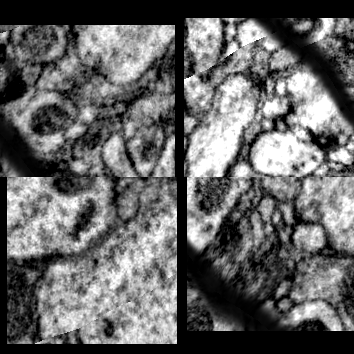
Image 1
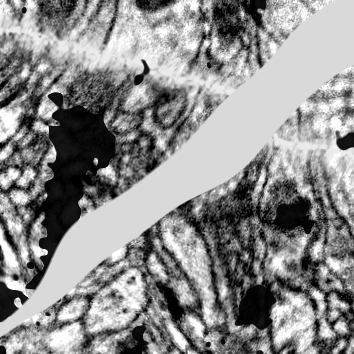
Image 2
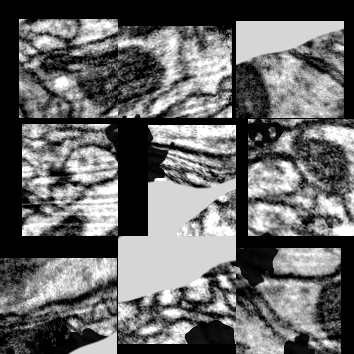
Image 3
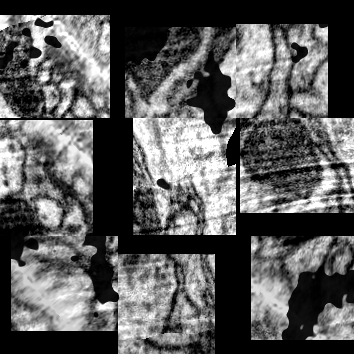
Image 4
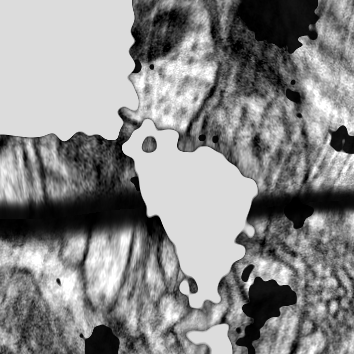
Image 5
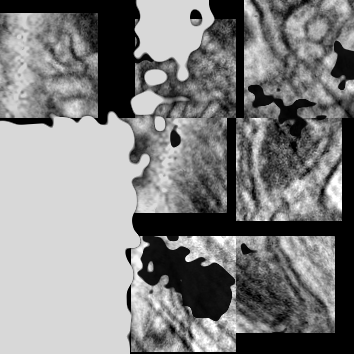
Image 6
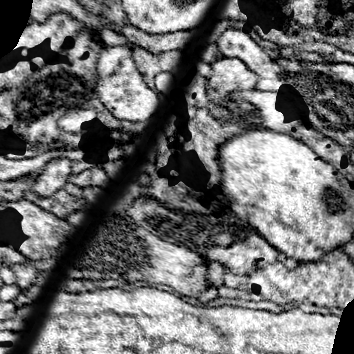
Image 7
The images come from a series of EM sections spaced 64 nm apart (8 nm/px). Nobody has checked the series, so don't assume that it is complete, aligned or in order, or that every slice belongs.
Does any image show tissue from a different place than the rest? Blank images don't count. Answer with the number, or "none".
1

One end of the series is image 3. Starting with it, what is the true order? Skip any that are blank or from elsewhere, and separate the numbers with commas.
3, 5, 2, 6, 7, 4

